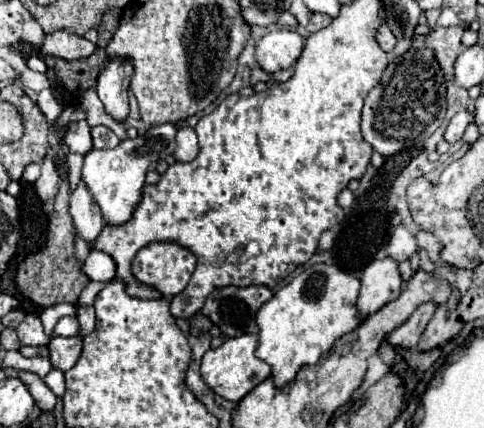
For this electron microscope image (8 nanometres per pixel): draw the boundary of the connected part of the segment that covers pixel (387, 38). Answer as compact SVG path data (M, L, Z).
M383 24L377 28L377 36L375 36L375 40L377 40L377 44L379 44L385 52L391 52L393 46L397 44L395 38L393 38L393 34L391 34L391 30L389 30L387 26L383 26Z

